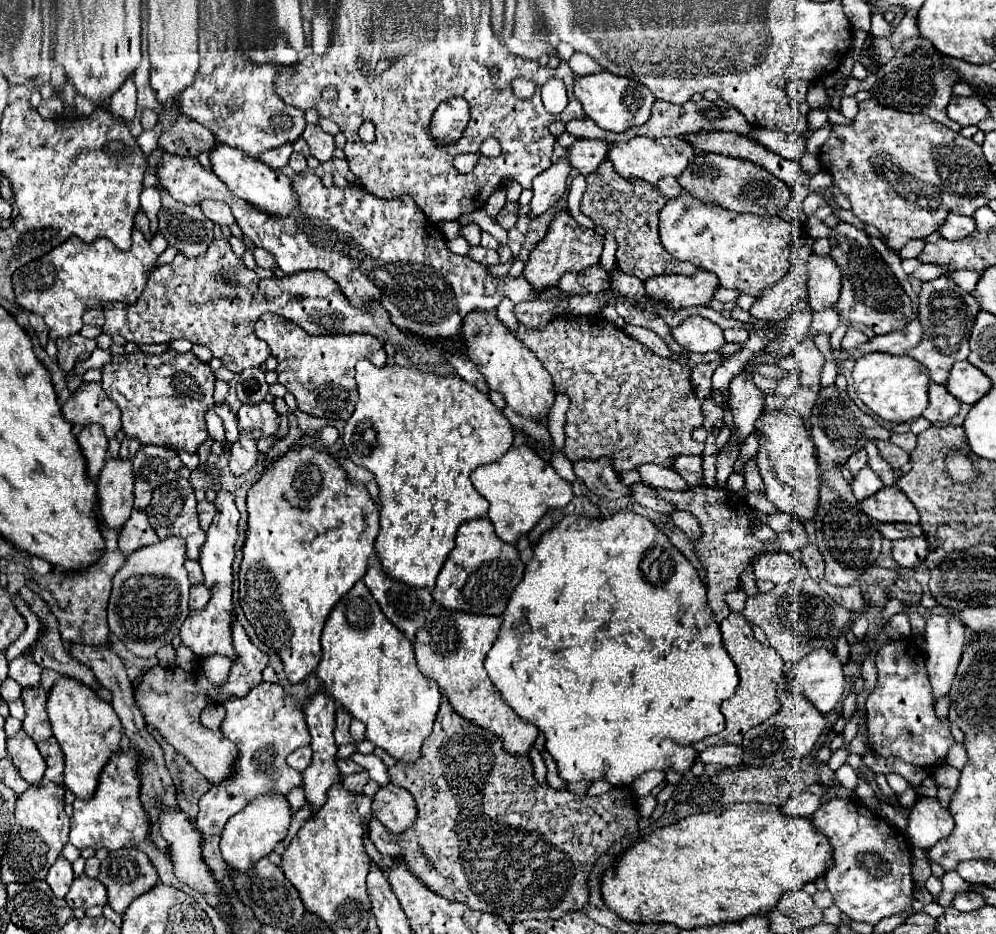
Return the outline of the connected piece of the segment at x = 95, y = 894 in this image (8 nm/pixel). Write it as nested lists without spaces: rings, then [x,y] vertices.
[[[85,874],[75,878],[69,894],[65,896],[71,908],[91,908],[91,906],[105,906],[107,904],[107,890],[99,880],[87,878]]]

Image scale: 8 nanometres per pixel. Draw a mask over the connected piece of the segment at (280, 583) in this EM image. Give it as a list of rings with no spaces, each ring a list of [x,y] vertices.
[[[303,446],[299,452],[289,450],[277,462],[269,464],[249,490],[247,508],[249,534],[239,570],[239,602],[259,640],[281,658],[289,682],[297,684],[321,660],[319,638],[329,612],[367,572],[379,532],[379,508],[363,484],[351,484],[345,478],[333,456],[309,446]]]

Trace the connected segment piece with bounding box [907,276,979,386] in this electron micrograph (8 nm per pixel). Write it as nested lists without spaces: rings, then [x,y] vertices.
[[[941,276],[937,280],[923,284],[919,292],[919,318],[923,324],[923,340],[917,348],[909,350],[907,354],[919,360],[929,370],[933,382],[945,386],[953,364],[959,360],[967,360],[969,336],[977,312],[979,312],[977,300],[963,292],[959,286],[955,286],[949,278]]]

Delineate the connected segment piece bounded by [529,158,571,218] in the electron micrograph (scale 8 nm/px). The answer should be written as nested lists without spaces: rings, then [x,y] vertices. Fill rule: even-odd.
[[[563,158],[557,164],[553,164],[551,168],[547,168],[545,172],[541,172],[539,176],[535,176],[533,200],[531,200],[531,204],[535,204],[535,206],[531,206],[529,218],[543,214],[547,208],[551,208],[563,196],[563,192],[567,188],[569,172],[571,172],[571,164],[567,158]]]

